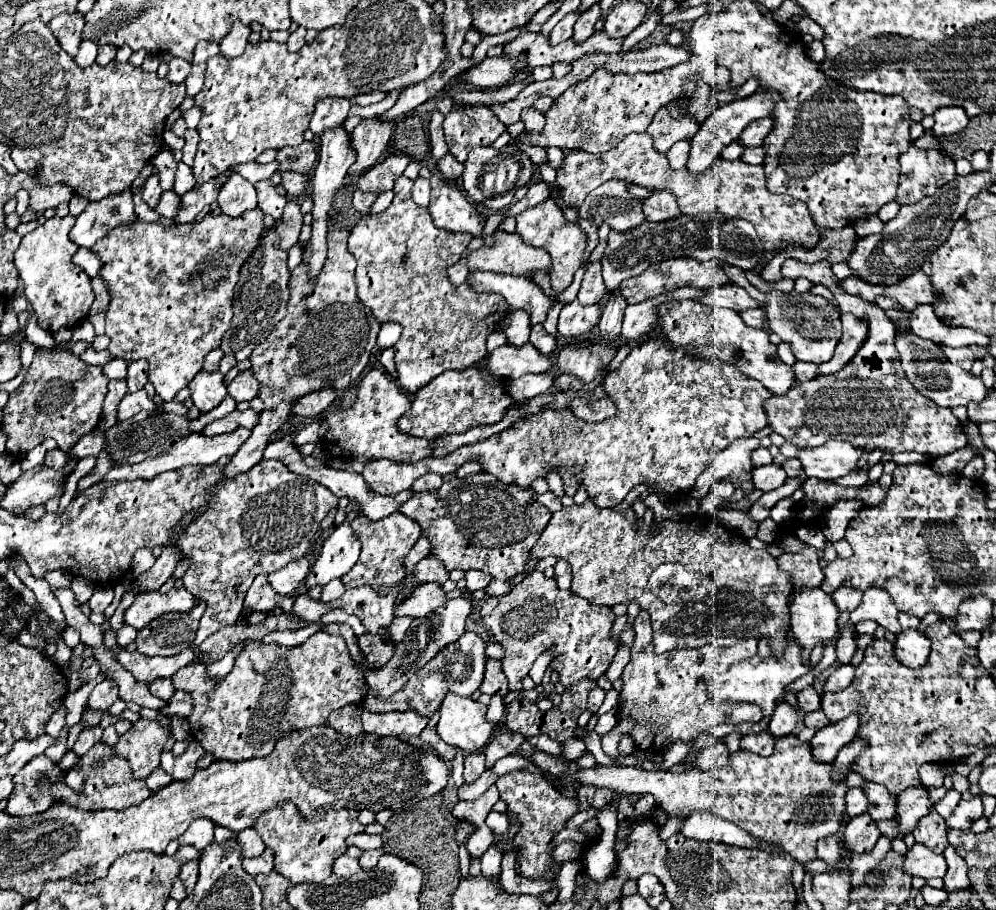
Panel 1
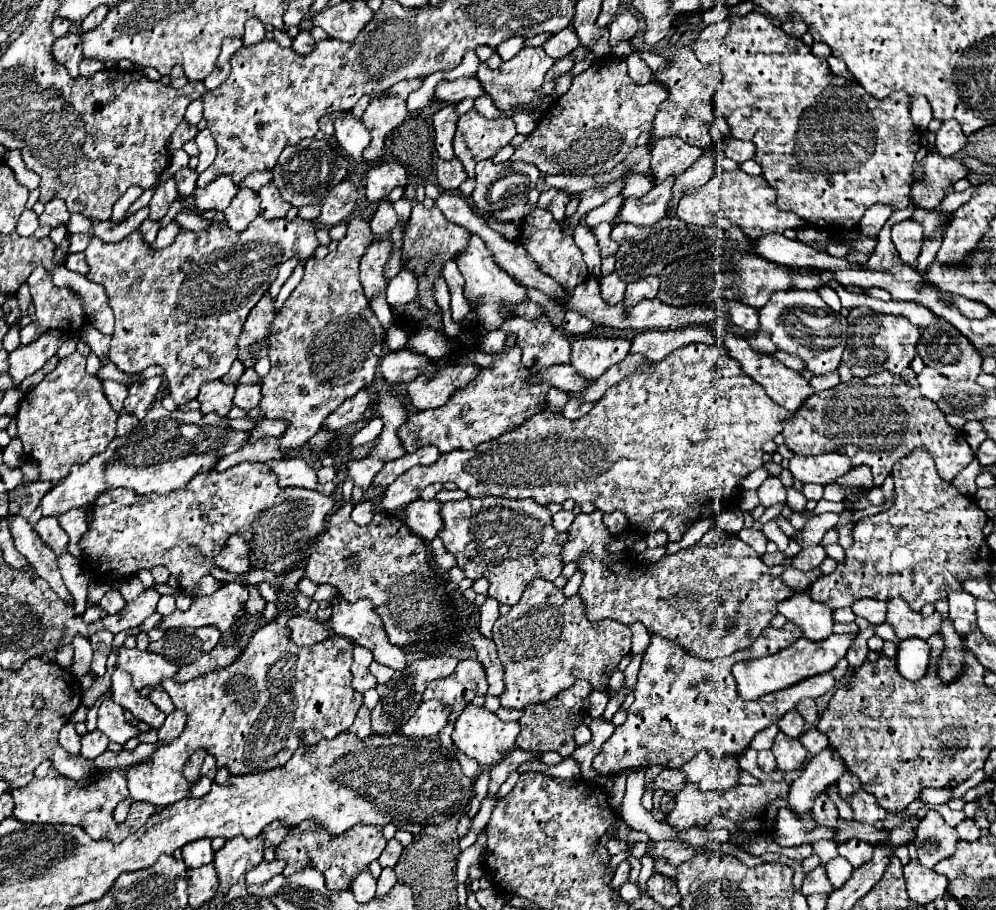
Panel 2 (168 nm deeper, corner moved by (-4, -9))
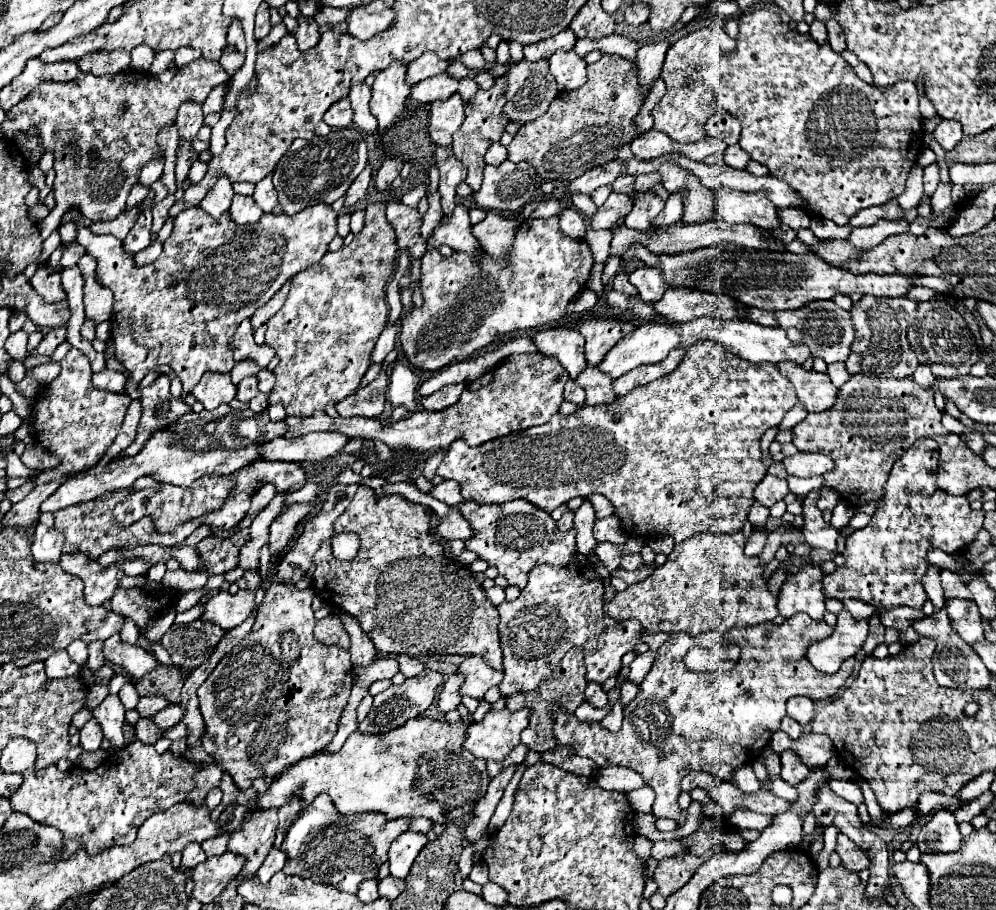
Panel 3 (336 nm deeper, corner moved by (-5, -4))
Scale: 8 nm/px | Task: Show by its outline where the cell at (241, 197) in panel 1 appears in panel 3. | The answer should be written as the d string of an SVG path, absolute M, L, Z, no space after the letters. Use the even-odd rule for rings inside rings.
M234 194L230 216L236 224L254 224L264 212L258 208L258 204L252 200L252 196L240 196Z

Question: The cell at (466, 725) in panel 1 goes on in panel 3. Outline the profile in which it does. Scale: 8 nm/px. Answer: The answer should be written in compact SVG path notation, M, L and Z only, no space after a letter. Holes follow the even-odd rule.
M488 710L482 722L472 722L468 726L464 748L470 750L476 758L502 762L510 750L520 744L520 732L526 726L528 710Z

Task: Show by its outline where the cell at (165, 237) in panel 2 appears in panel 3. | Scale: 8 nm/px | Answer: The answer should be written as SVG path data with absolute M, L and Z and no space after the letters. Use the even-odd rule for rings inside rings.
M154 240L148 248L144 248L140 254L136 254L136 264L150 264L154 262L162 252L162 242Z

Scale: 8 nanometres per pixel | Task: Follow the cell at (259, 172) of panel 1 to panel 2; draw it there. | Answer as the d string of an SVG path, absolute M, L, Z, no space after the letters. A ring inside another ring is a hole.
M175 199L175 201L170 205L169 207L169 211L167 212L166 216L161 219L160 223L161 226L160 228L165 227L167 224L169 224L171 221L173 221L174 217L179 213L179 212L183 212L183 211L188 211L190 213L194 213L199 215L202 211L198 208L193 209L193 208L189 208L187 207L182 200L180 199Z

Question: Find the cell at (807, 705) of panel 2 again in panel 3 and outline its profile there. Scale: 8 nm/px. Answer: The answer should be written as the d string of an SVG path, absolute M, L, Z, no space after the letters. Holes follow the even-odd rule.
M796 696L788 700L788 716L794 718L796 722L800 722L802 726L808 726L814 718L814 702L804 698L804 696Z

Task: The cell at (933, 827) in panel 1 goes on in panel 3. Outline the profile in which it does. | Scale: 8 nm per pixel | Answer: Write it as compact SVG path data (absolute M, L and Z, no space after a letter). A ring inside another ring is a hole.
M936 810L932 818L920 828L916 846L920 852L956 852L962 844L962 834L958 830L958 822L950 810Z

